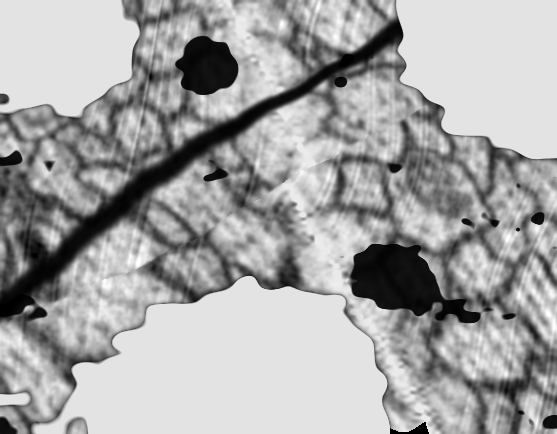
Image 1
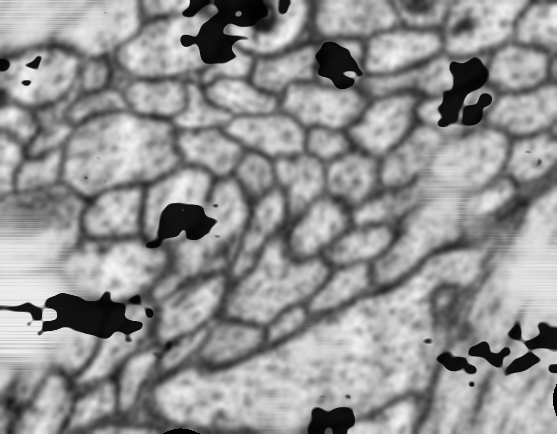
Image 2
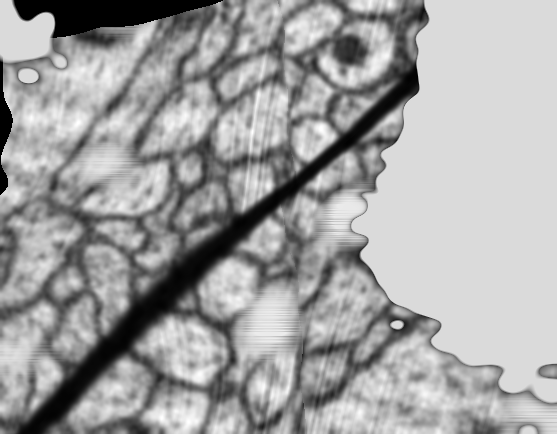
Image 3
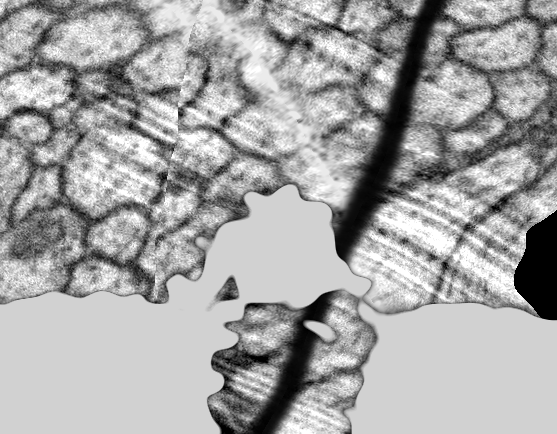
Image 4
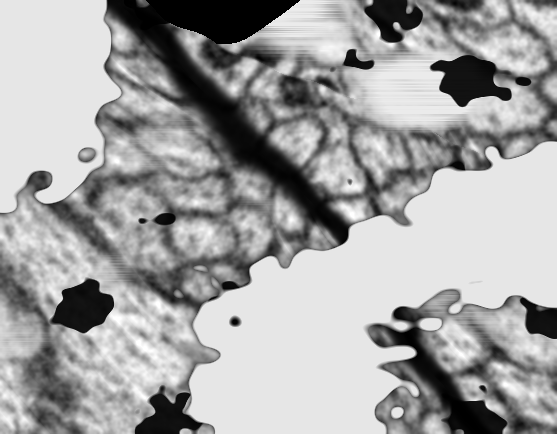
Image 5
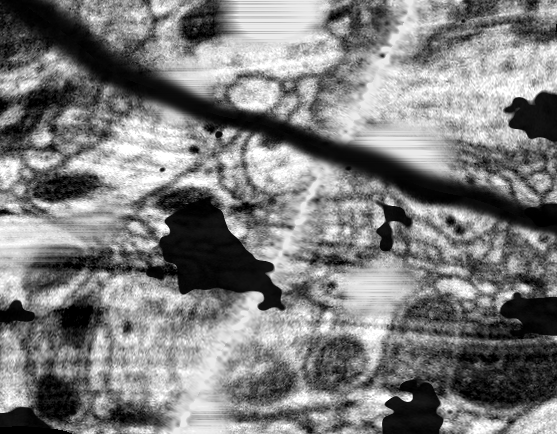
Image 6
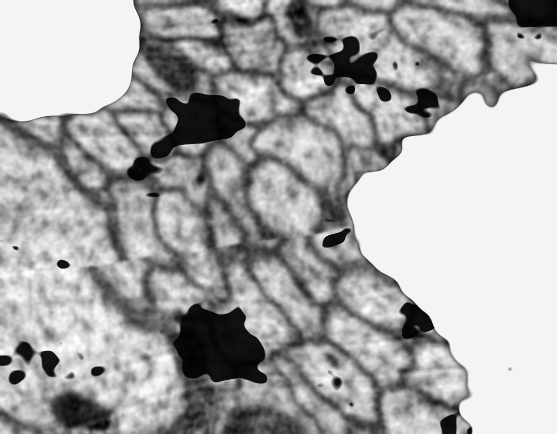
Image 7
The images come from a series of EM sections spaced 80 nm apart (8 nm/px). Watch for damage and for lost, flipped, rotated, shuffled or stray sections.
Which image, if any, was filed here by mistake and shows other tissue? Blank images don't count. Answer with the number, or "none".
6

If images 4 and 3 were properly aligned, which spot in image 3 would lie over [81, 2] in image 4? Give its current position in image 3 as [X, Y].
[150, 101]

